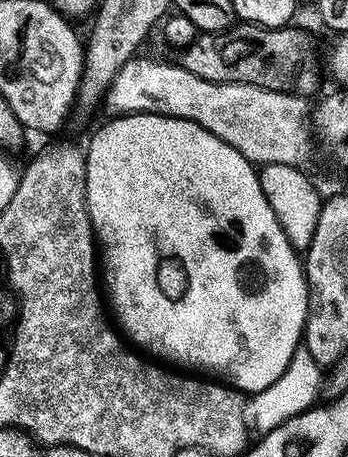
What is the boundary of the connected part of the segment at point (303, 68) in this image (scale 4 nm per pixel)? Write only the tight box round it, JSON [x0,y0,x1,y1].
[178,23,320,95]

